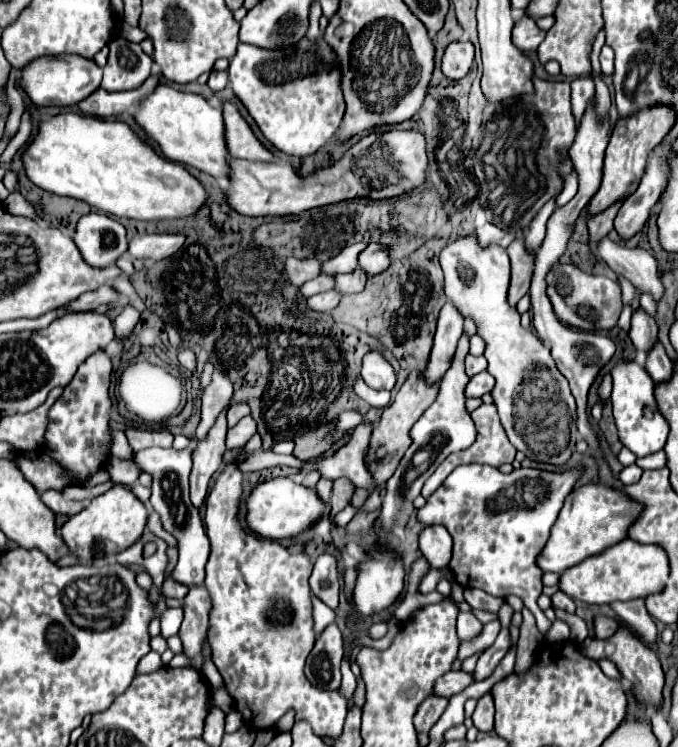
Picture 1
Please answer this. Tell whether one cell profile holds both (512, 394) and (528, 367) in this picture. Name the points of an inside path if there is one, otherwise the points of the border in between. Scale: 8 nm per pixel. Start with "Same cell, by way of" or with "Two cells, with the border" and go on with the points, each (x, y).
Same cell, by way of (513, 382)

